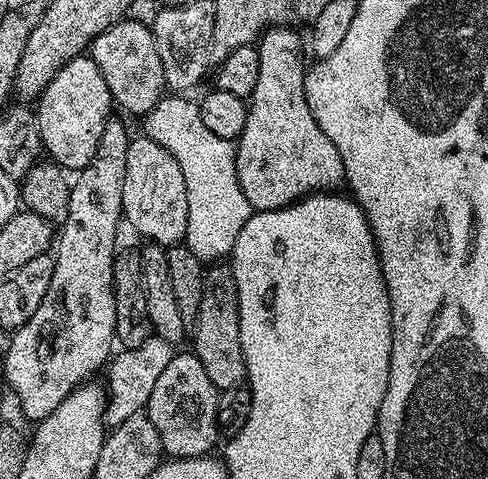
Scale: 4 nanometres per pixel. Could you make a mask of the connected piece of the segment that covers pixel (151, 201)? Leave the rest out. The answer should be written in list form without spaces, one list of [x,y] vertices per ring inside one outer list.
[[[145,134],[136,135],[125,161],[123,214],[144,237],[144,241],[164,246],[182,245],[187,235],[189,202],[185,198],[185,174],[171,154]]]

